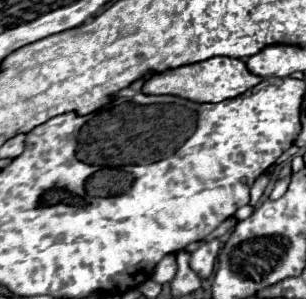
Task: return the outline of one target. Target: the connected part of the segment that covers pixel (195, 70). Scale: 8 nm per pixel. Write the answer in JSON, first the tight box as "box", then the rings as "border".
{"box":[141,56,263,102],"border":[[[215,56],[203,62],[195,62],[195,64],[187,64],[187,66],[179,66],[173,70],[165,70],[161,74],[149,74],[145,78],[145,84],[141,88],[143,94],[171,94],[171,96],[179,96],[191,102],[223,102],[235,96],[241,96],[245,90],[251,90],[253,86],[257,86],[263,78],[255,76],[247,70],[243,60],[237,58],[227,58],[227,56]]]}

